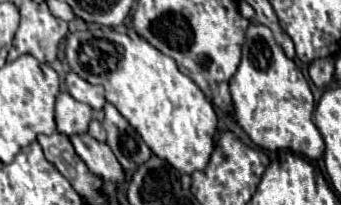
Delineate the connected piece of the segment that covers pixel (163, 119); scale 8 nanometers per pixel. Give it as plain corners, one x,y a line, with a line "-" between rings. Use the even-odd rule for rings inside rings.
89,26
87,32
75,32
65,36
65,62
75,74
85,78
89,84
101,84
105,88
107,102
111,102
121,112
121,116
141,134
143,142
151,148
155,156
185,174
193,174
195,170
203,170
207,166
215,146
217,114
211,102
201,92
201,88
177,68
173,58
161,54
155,46
151,46
139,36
131,38
125,32

